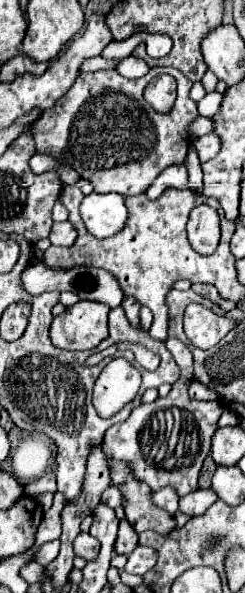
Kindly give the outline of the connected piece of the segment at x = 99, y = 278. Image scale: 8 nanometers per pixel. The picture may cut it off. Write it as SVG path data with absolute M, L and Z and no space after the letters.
M38 262L36 266L30 266L26 270L26 274L22 276L22 282L26 286L26 290L30 290L30 294L42 294L42 292L50 292L50 290L58 290L58 292L74 292L78 294L80 300L94 300L94 302L104 302L108 304L110 308L116 308L122 304L122 298L124 298L124 292L118 284L118 280L102 270L102 268L92 268L92 266L74 266L70 270L62 270L62 268L50 268L42 262Z

